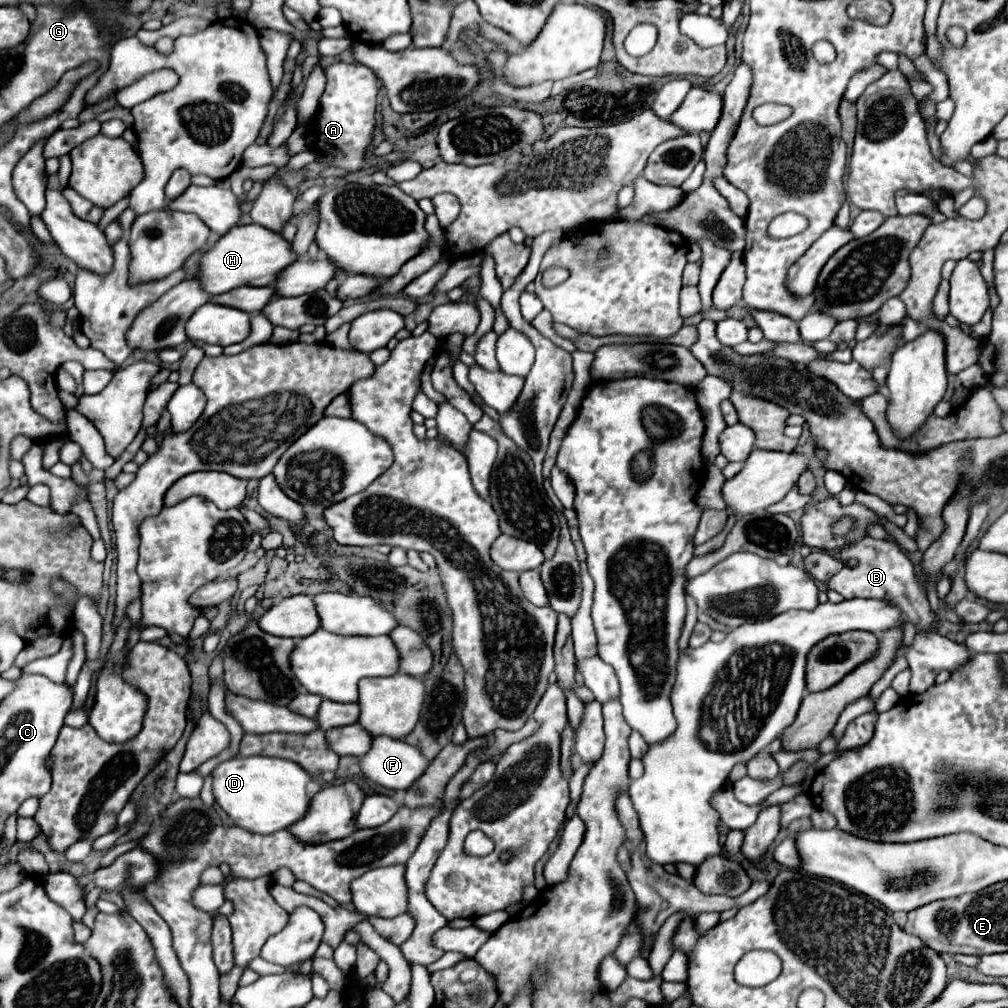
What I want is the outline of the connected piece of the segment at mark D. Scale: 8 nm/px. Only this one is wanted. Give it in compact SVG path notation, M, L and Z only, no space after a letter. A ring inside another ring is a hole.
M237 756L221 762L213 770L213 794L219 806L239 828L255 834L271 834L293 826L307 812L311 800L307 794L307 784L311 780L311 774L291 760Z

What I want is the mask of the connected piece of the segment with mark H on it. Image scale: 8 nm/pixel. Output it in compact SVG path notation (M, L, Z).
M249 224L249 226L235 226L231 228L211 250L207 250L201 258L201 272L199 280L201 286L211 294L225 294L239 286L271 286L275 276L297 260L291 242L269 228Z

